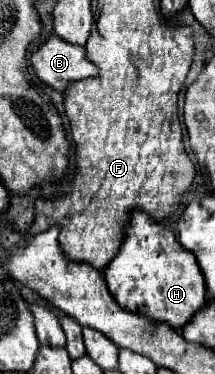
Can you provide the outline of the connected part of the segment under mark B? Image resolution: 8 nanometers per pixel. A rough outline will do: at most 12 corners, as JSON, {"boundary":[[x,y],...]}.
{"boundary":[[51,35],[31,55],[37,77],[61,95],[99,75],[83,47]]}

